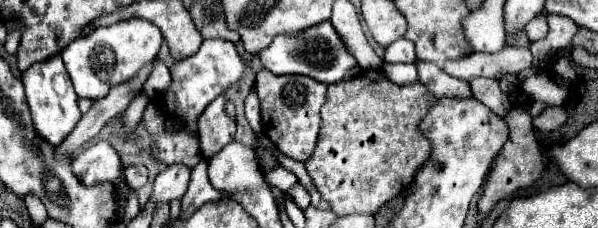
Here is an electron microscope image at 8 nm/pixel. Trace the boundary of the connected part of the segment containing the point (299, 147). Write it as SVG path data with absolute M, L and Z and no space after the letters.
M267 69L257 73L255 91L261 101L261 125L263 133L271 139L271 143L293 161L305 163L311 159L313 149L317 145L321 117L319 109L325 101L327 85L313 81L305 75L273 75Z

